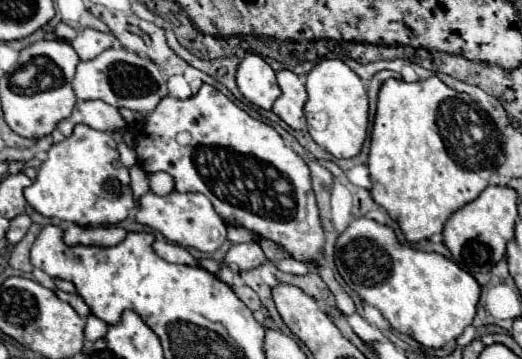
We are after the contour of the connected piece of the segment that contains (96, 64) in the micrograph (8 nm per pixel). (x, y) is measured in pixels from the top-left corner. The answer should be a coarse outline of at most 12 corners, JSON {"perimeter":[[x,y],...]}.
{"perimeter":[[124,48],[80,62],[74,92],[152,112],[168,96],[158,66]]}

